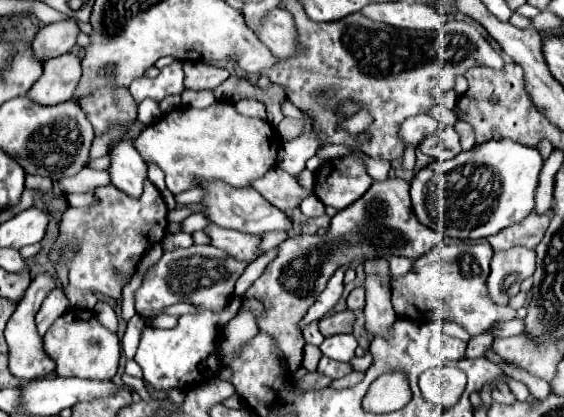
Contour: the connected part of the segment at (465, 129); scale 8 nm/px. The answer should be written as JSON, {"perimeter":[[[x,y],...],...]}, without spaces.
{"perimeter":[[[457,120],[457,122],[455,122],[455,132],[457,132],[459,138],[461,138],[461,148],[463,148],[463,150],[469,150],[469,148],[475,146],[475,132],[473,132],[471,124],[467,124],[467,122],[463,122],[463,120]]]}

